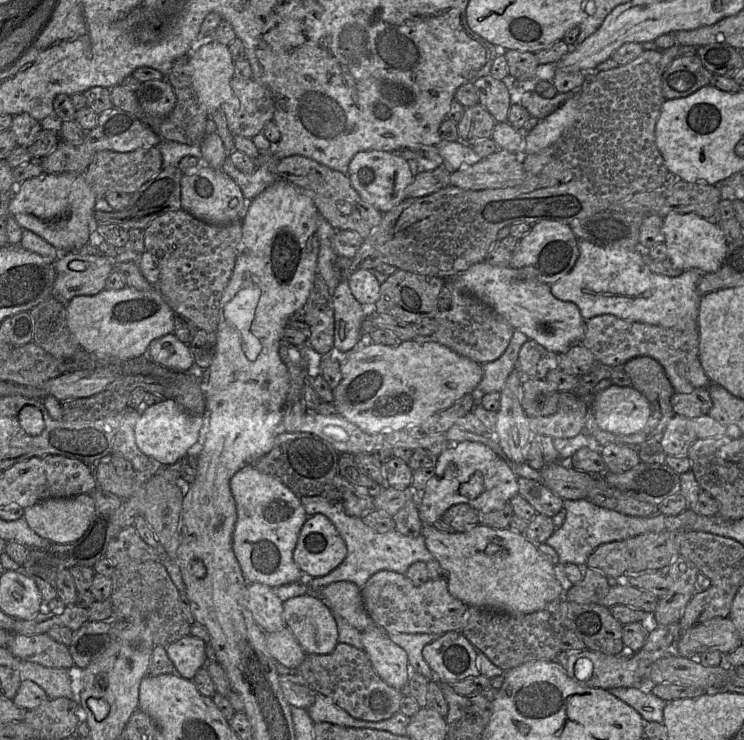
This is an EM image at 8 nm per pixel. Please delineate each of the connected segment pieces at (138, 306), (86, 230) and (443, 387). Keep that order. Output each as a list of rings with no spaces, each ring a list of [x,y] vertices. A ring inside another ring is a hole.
[[[127,285],[118,290],[103,289],[95,295],[76,296],[65,303],[65,310],[67,326],[80,347],[98,358],[111,358],[114,361],[131,360],[146,355],[152,340],[173,333],[176,316],[156,287],[140,291]]]
[[[84,173],[42,174],[16,185],[9,204],[9,216],[61,253],[79,251],[89,242],[98,240],[96,228],[99,223],[93,215],[97,211],[96,200],[97,196],[86,182]]]
[[[361,340],[359,345],[348,353],[340,353],[337,351],[337,359],[341,364],[342,379],[338,386],[332,390],[333,393],[333,404],[336,407],[337,413],[348,420],[349,422],[358,426],[362,431],[369,434],[378,434],[381,432],[391,432],[404,430],[407,427],[414,425],[421,425],[429,417],[435,413],[445,410],[453,406],[456,402],[462,399],[465,395],[471,394],[476,386],[480,383],[483,377],[482,365],[476,363],[469,358],[458,354],[452,349],[436,342],[418,342],[415,340],[401,341],[397,346],[386,346],[382,344],[376,344],[372,342],[362,343]]]

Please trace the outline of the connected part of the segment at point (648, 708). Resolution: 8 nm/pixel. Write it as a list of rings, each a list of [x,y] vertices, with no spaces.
[[[618,687],[608,691],[634,708],[646,722],[663,723],[663,710],[667,702],[652,692],[642,691],[640,687]]]

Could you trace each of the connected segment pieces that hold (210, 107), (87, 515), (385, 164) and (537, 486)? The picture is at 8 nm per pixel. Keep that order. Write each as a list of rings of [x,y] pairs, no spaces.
[[[213,41],[206,45],[202,45],[199,48],[195,48],[190,52],[189,63],[194,90],[201,104],[204,106],[208,118],[211,112],[219,110],[221,105],[232,97],[233,92],[230,83],[234,77],[234,61],[228,46],[221,44],[218,41]]]
[[[89,493],[43,500],[25,508],[22,517],[42,538],[67,543],[77,540],[86,531],[95,511]]]
[[[363,151],[357,153],[349,163],[347,176],[353,188],[360,197],[385,213],[393,210],[403,203],[406,197],[406,189],[415,177],[415,166],[408,161],[387,151]]]
[[[518,477],[518,486],[518,494],[526,499],[537,513],[552,518],[563,509],[564,499],[545,485],[532,479]]]

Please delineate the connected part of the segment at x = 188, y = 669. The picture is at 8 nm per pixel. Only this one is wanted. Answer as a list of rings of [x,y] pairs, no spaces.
[[[186,635],[170,643],[166,647],[166,652],[175,667],[175,673],[187,680],[194,678],[200,668],[205,667],[207,663],[206,643],[198,637]]]

